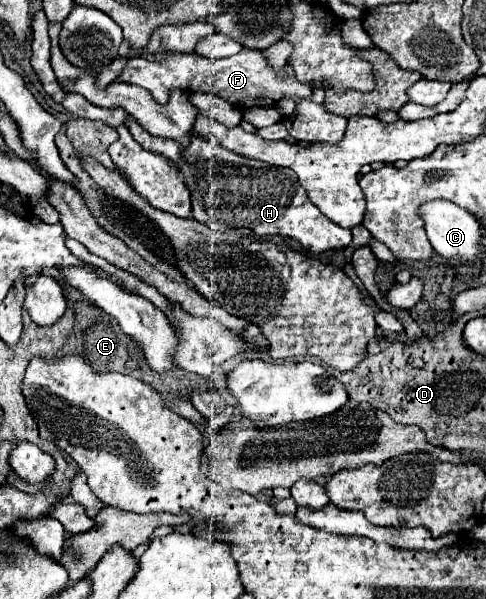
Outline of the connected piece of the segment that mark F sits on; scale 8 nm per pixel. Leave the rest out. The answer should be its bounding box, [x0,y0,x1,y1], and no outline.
[120,49,312,109]

